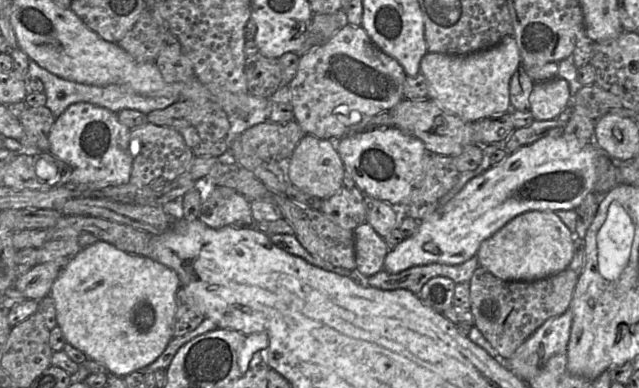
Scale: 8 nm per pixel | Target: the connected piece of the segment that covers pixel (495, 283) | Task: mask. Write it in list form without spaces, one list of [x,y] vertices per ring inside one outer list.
[[[479,266],[469,282],[470,311],[474,325],[467,337],[494,359],[507,362],[546,320],[570,308],[578,277],[567,268],[536,281],[505,281]]]

